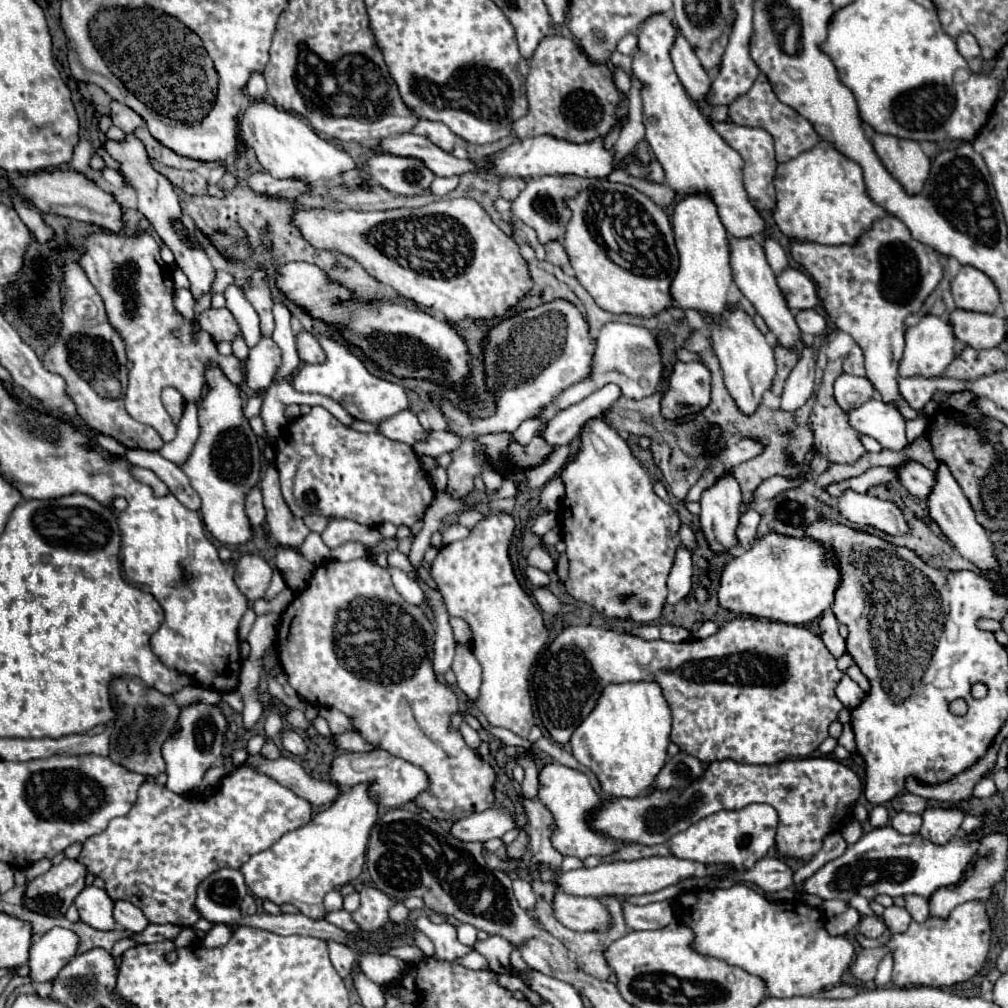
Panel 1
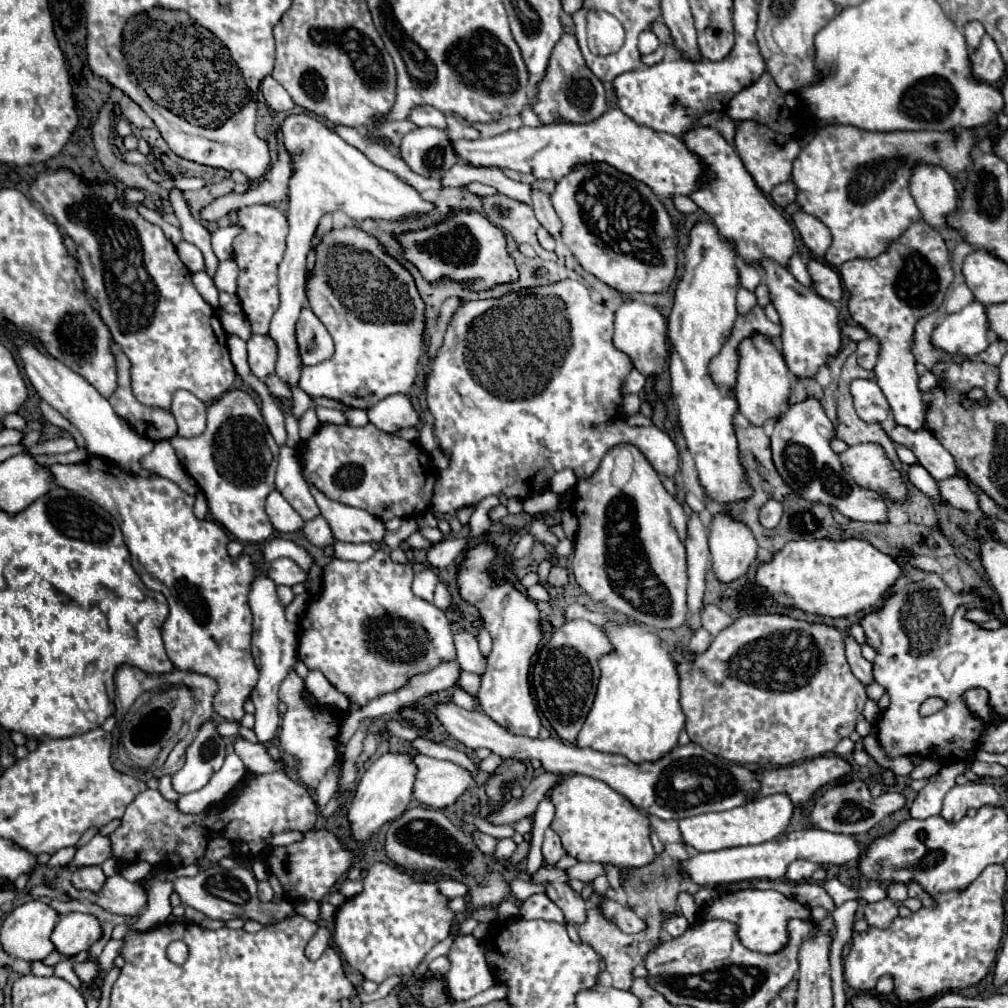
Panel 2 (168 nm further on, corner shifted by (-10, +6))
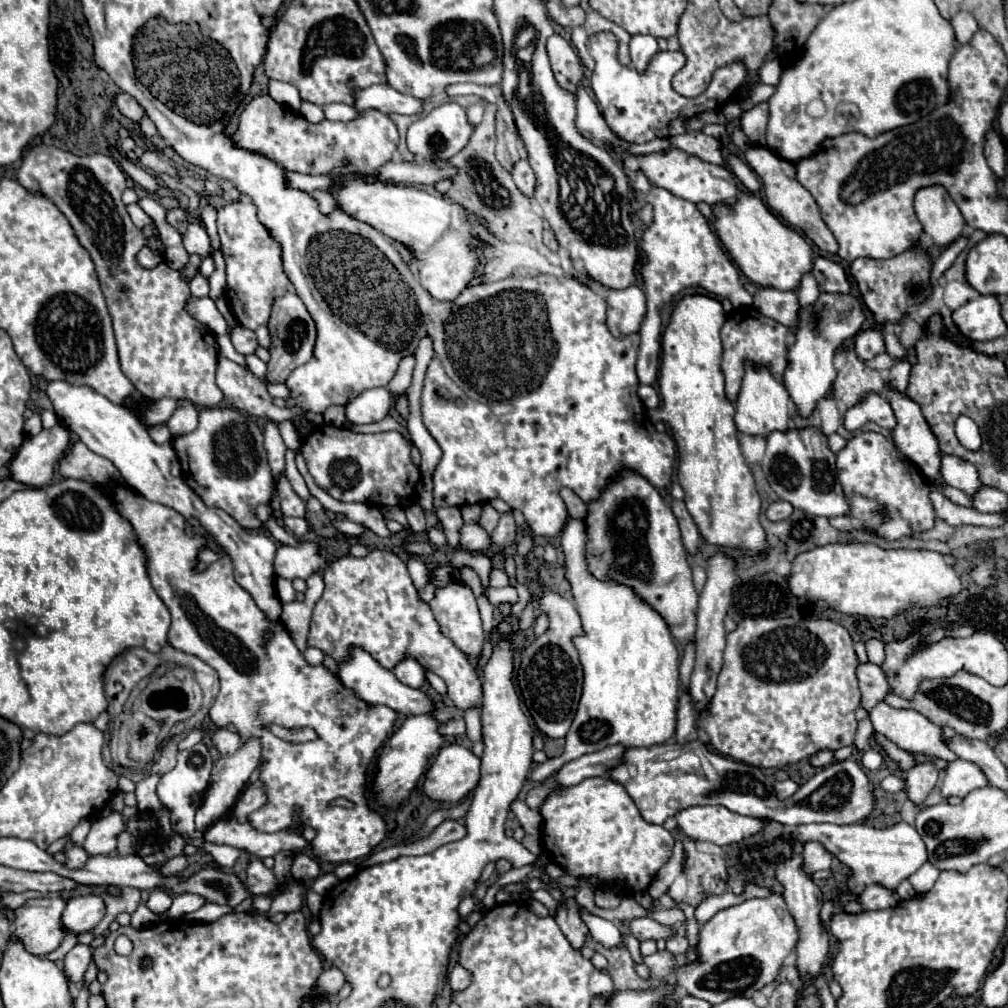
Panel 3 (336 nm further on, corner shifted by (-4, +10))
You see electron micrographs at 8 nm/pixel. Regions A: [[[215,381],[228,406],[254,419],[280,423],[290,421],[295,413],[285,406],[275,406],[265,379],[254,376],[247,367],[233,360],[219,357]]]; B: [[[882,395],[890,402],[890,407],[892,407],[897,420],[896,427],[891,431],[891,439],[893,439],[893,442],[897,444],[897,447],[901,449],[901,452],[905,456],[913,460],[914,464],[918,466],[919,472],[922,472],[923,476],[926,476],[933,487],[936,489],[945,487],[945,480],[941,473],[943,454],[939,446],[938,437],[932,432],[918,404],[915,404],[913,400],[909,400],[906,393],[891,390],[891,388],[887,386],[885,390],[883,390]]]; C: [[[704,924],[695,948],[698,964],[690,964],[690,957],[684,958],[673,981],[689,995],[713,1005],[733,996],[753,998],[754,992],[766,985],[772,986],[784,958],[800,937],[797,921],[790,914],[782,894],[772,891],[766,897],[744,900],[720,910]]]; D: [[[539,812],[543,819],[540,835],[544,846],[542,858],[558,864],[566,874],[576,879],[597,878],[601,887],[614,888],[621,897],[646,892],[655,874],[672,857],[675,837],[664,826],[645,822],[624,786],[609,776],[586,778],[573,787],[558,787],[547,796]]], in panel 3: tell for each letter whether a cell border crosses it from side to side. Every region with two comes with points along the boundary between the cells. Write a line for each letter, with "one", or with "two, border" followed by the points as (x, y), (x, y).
A: one
B: one
C: one
D: one

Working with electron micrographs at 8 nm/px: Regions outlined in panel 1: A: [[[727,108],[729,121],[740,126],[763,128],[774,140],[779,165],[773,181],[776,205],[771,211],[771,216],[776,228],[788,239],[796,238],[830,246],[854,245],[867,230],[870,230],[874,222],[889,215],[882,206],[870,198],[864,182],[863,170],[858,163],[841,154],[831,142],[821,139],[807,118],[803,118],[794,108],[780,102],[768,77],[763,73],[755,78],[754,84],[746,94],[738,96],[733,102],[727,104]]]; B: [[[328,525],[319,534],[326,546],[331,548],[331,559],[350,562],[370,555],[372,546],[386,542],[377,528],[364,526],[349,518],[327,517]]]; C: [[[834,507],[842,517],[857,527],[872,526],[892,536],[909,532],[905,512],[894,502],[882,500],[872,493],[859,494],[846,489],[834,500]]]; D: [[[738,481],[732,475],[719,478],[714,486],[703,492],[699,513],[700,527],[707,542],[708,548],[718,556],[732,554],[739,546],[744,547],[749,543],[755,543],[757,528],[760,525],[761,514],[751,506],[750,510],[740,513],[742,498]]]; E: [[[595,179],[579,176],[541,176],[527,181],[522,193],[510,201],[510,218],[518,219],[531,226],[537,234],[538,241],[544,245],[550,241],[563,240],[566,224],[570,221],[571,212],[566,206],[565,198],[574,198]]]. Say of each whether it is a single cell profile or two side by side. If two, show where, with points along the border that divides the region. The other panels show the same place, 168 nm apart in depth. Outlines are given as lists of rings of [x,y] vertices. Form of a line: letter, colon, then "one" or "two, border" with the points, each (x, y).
A: two, border (821, 139), (811, 148), (779, 163)
B: two, border (331, 549), (348, 541), (357, 541), (371, 550)
C: one
D: two, border (741, 514), (735, 530), (739, 545)
E: one

